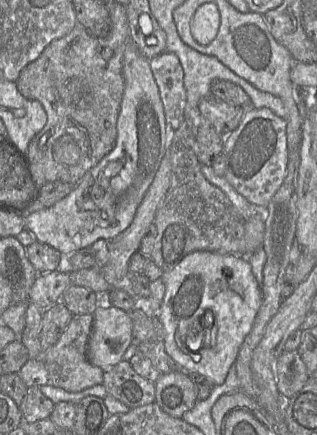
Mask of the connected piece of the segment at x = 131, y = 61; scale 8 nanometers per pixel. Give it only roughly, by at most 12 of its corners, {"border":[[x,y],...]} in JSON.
{"border":[[131,40],[113,150],[25,217],[65,258],[130,226],[166,153],[149,59]]}

